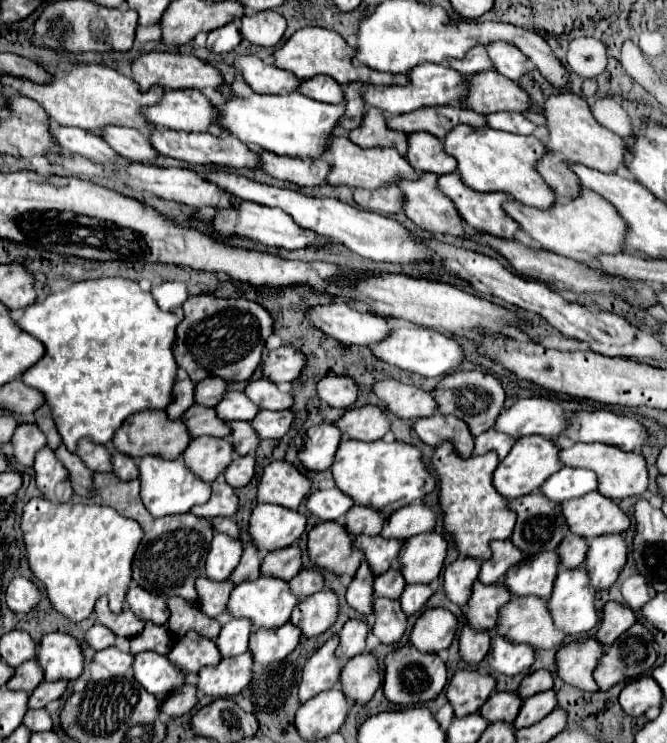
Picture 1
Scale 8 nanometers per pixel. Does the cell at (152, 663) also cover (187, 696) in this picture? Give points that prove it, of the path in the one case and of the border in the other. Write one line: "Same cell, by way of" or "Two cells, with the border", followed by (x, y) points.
Two cells, with the border (162, 701), (165, 701), (173, 692), (180, 690), (180, 687), (183, 687), (185, 686), (185, 684), (187, 684)

